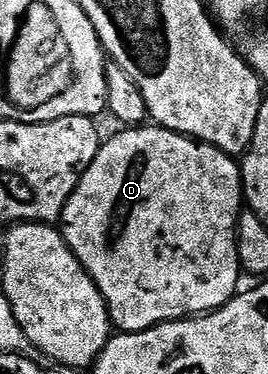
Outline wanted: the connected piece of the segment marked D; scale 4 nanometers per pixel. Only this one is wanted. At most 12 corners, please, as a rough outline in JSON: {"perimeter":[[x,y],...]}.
{"perimeter":[[104,142],[59,228],[122,333],[239,292],[241,166]]}

